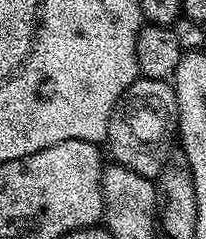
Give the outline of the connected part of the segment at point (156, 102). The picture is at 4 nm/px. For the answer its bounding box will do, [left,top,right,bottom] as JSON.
[106,78,178,179]

